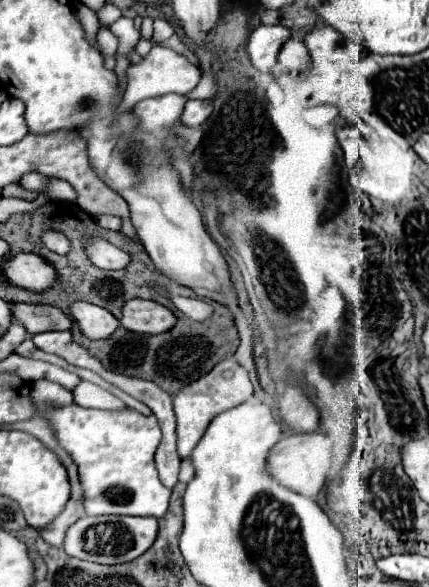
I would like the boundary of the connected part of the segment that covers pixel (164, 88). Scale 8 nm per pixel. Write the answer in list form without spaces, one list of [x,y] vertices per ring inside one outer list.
[[[154,44],[152,50],[148,52],[148,56],[144,56],[138,64],[130,64],[126,68],[126,78],[128,78],[128,88],[126,88],[124,100],[120,104],[120,110],[132,110],[140,100],[164,96],[170,92],[188,94],[200,82],[200,70],[194,64],[190,64],[182,54],[178,54],[166,46]]]

